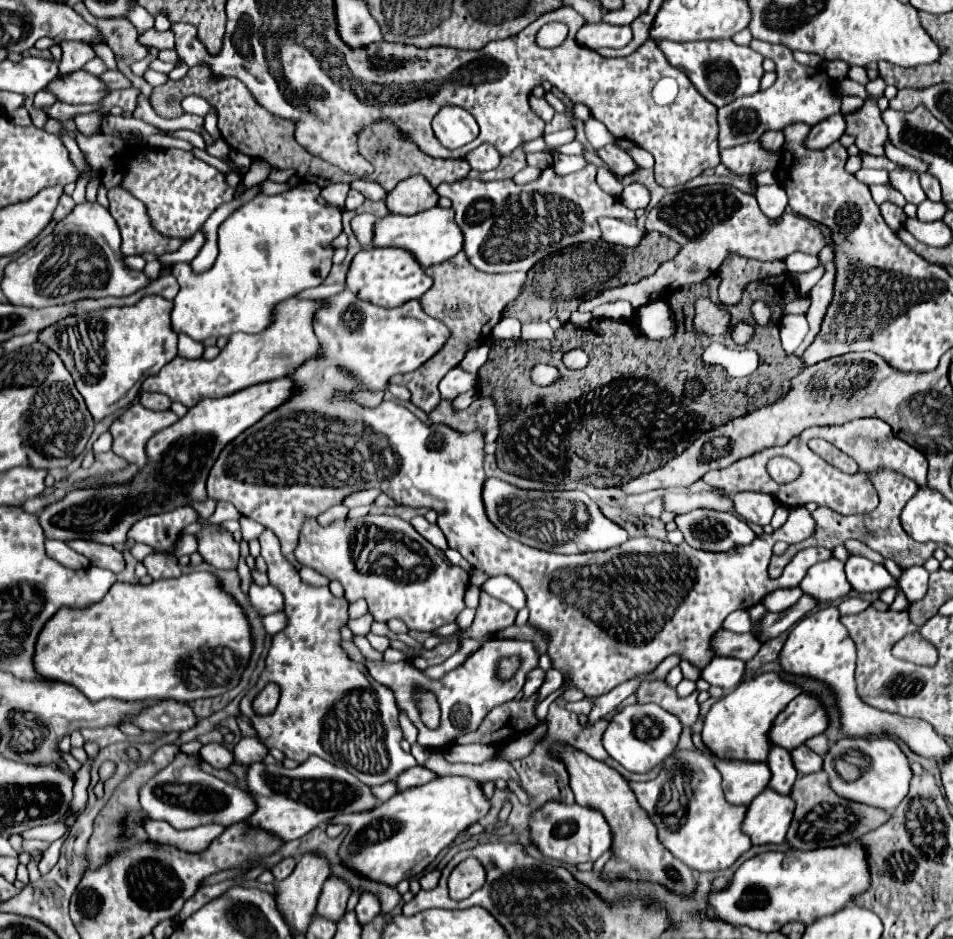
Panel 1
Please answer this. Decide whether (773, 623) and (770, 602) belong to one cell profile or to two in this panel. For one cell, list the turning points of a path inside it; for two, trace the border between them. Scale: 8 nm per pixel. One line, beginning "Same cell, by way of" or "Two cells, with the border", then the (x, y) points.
Two cells, with the border (768, 612), (783, 612), (783, 610), (786, 610), (787, 608), (794, 606), (804, 593)

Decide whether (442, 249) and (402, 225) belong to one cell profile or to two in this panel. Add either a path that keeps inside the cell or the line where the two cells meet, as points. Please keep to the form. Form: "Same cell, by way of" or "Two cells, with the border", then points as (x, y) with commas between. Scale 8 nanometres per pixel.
Same cell, by way of (426, 227)

